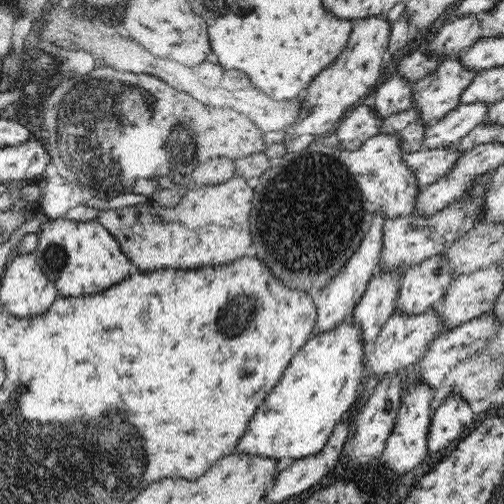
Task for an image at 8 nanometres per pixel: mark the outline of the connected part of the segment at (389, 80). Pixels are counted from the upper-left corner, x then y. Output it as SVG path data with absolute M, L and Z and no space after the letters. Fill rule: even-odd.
M386 74L367 100L378 117L388 118L412 109L412 84L398 74Z

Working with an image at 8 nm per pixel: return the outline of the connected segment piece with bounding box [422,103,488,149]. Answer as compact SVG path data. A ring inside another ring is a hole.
M486 103L462 104L424 128L422 144L424 148L439 149L451 146L474 130L486 118Z

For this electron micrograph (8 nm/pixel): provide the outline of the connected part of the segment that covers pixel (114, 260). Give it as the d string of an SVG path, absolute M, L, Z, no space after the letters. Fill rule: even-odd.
M54 210L32 228L38 236L38 247L34 254L37 256L37 261L42 267L44 274L47 274L48 278L58 288L57 293L59 296L80 297L81 295L93 295L128 278L130 260L120 249L118 242L104 228L104 225L100 224L99 220L93 219L92 221L78 222L66 219Z

